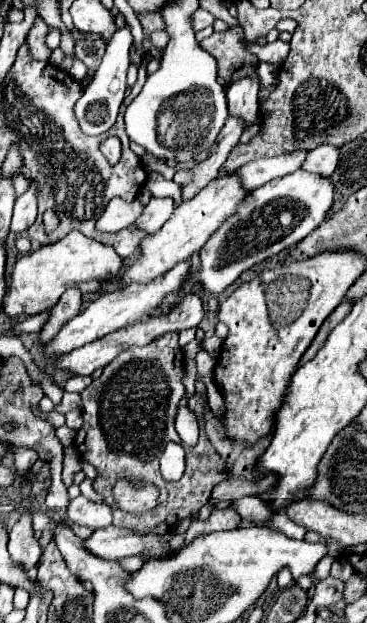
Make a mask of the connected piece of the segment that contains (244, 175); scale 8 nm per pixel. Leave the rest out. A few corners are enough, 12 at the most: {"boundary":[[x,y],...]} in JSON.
{"boundary":[[307,152],[253,160],[235,170],[245,190],[299,170]]}

